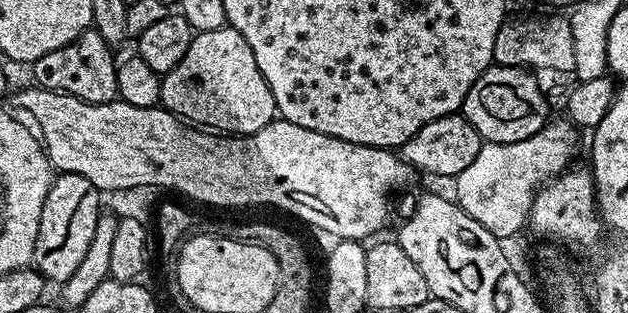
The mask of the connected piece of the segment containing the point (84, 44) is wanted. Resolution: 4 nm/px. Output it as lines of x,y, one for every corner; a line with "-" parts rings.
95,28
84,31
81,35
77,35
77,39
73,39
73,43
69,43
65,47
57,47
57,51
49,51
49,55
41,55
41,59
33,62
35,69
34,84
41,89
53,89
57,93
68,93
82,101
89,103
105,103
106,101
116,100
117,97
117,57
114,57
112,46
107,45
105,39
98,34

